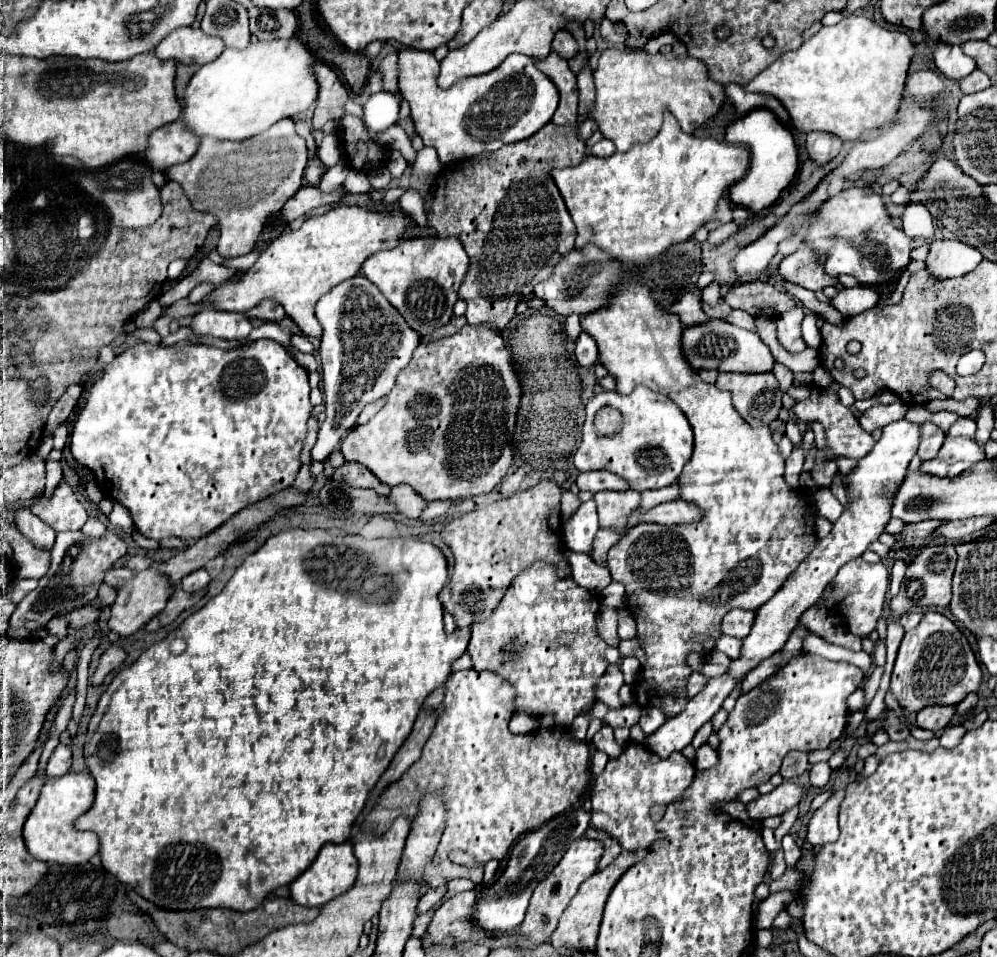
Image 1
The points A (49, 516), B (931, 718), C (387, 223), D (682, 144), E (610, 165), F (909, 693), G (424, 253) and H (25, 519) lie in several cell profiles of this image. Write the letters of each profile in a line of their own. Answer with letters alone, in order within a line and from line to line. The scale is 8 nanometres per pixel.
A
B
C
D E
F
G
H

